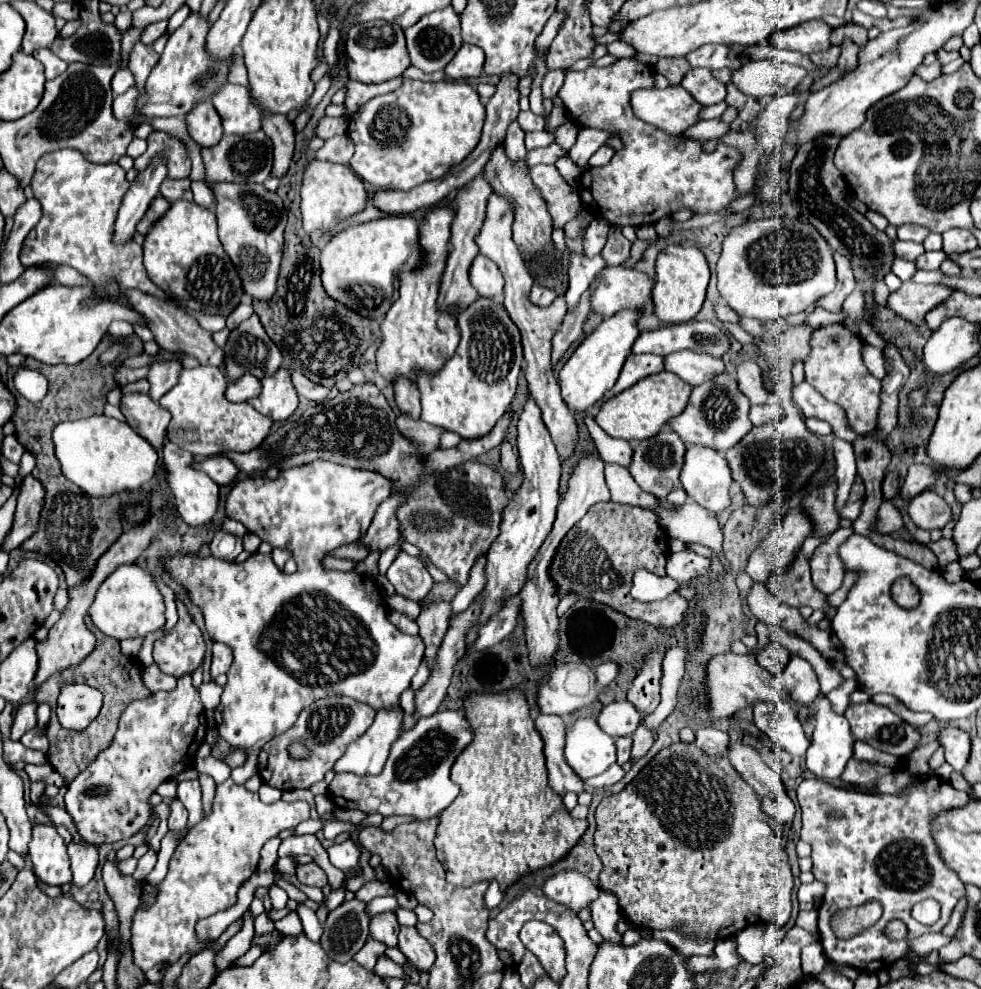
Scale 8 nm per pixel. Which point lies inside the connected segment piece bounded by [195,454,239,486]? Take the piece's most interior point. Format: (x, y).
(220, 468)

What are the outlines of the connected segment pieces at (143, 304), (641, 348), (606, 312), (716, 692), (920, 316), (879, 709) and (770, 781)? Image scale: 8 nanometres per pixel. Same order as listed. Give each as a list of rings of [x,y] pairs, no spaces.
[[[129,290],[125,292],[127,294],[127,300],[129,304],[143,312],[153,336],[155,336],[155,342],[159,344],[159,348],[167,350],[167,352],[185,352],[187,356],[195,356],[201,364],[211,364],[211,366],[221,366],[223,368],[223,350],[219,346],[213,344],[211,340],[211,334],[207,330],[203,330],[195,318],[191,318],[189,314],[185,314],[181,308],[175,308],[171,302],[163,302],[163,300],[157,300],[153,296],[147,296],[139,290]]]
[[[685,322],[641,332],[633,344],[633,354],[649,352],[665,356],[677,350],[723,356],[729,350],[729,334],[713,322]]]
[[[607,266],[601,270],[599,286],[591,296],[591,306],[603,318],[609,318],[625,308],[645,312],[653,306],[651,302],[653,282],[647,274],[635,268]]]
[[[733,652],[715,656],[707,666],[707,694],[711,702],[711,714],[713,718],[725,718],[733,716],[739,708],[753,704],[755,700],[771,700],[769,696],[769,682],[773,676],[765,672],[761,666],[757,666],[753,654],[737,656]]]
[[[905,282],[897,292],[889,294],[889,308],[911,322],[913,326],[923,326],[925,324],[925,314],[945,302],[951,296],[953,288],[943,286],[943,284],[915,284],[915,282]]]
[[[865,702],[865,704],[849,704],[847,712],[845,712],[845,718],[849,720],[851,724],[851,732],[857,740],[863,740],[867,742],[869,746],[877,748],[877,750],[883,750],[887,754],[893,754],[893,756],[907,756],[911,754],[917,746],[919,746],[919,740],[921,740],[921,734],[917,728],[913,728],[911,724],[907,724],[905,720],[901,720],[897,714],[893,714],[889,708],[885,706],[879,706],[875,702]]]
[[[731,744],[727,756],[739,776],[757,792],[763,812],[771,818],[777,818],[777,822],[791,824],[795,806],[787,796],[779,774],[761,760],[759,752],[743,744]]]

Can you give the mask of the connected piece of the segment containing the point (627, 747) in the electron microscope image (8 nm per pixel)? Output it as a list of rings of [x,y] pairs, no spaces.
[[[631,736],[617,738],[617,740],[615,740],[615,746],[617,746],[617,764],[623,766],[623,764],[629,760],[629,752],[631,752]]]

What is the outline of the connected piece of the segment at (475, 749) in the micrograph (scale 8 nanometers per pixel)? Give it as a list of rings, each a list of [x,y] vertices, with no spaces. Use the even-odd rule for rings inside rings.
[[[511,690],[511,692],[503,692],[503,694],[479,694],[479,696],[469,696],[465,700],[465,714],[471,722],[471,726],[475,728],[475,738],[473,742],[465,748],[465,752],[461,752],[461,756],[455,760],[453,768],[451,768],[451,780],[461,788],[461,794],[457,796],[457,800],[453,800],[453,804],[449,808],[445,808],[445,812],[441,812],[439,816],[439,826],[437,826],[437,836],[435,836],[435,848],[437,848],[437,856],[447,872],[447,880],[449,884],[455,884],[455,886],[461,886],[461,888],[467,888],[467,886],[473,886],[477,882],[491,882],[491,880],[497,880],[499,886],[501,886],[501,892],[505,892],[511,884],[515,884],[519,878],[527,876],[527,874],[533,874],[541,868],[547,868],[547,866],[553,866],[555,862],[563,860],[571,848],[581,840],[581,836],[585,834],[587,830],[587,820],[575,820],[571,818],[571,814],[565,810],[565,806],[561,804],[561,796],[555,794],[549,784],[547,784],[547,768],[545,768],[545,756],[543,756],[543,740],[539,736],[539,732],[535,730],[533,726],[533,720],[529,716],[529,704],[527,700],[523,698],[523,694],[517,690]]]

